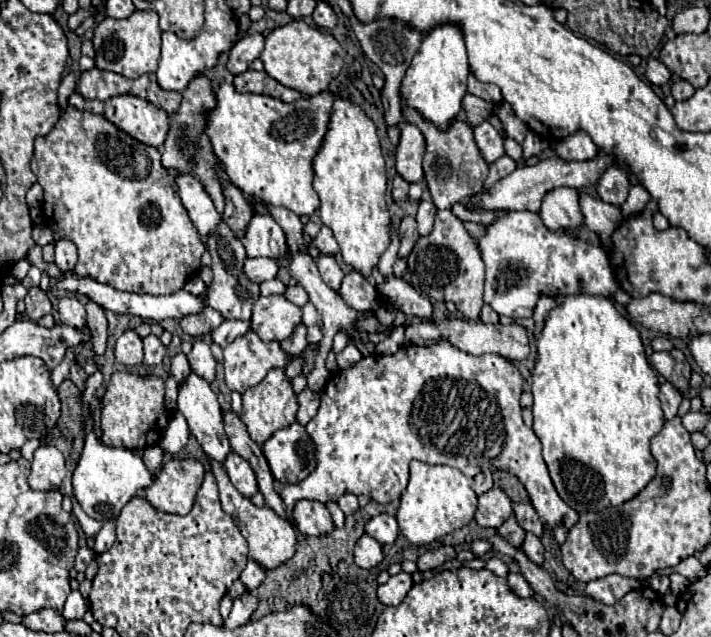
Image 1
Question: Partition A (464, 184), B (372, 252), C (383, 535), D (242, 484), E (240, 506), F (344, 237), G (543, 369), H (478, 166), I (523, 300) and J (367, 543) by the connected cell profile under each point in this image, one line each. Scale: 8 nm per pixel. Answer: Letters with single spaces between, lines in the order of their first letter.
A H
B F
C
D
E
G
I
J

